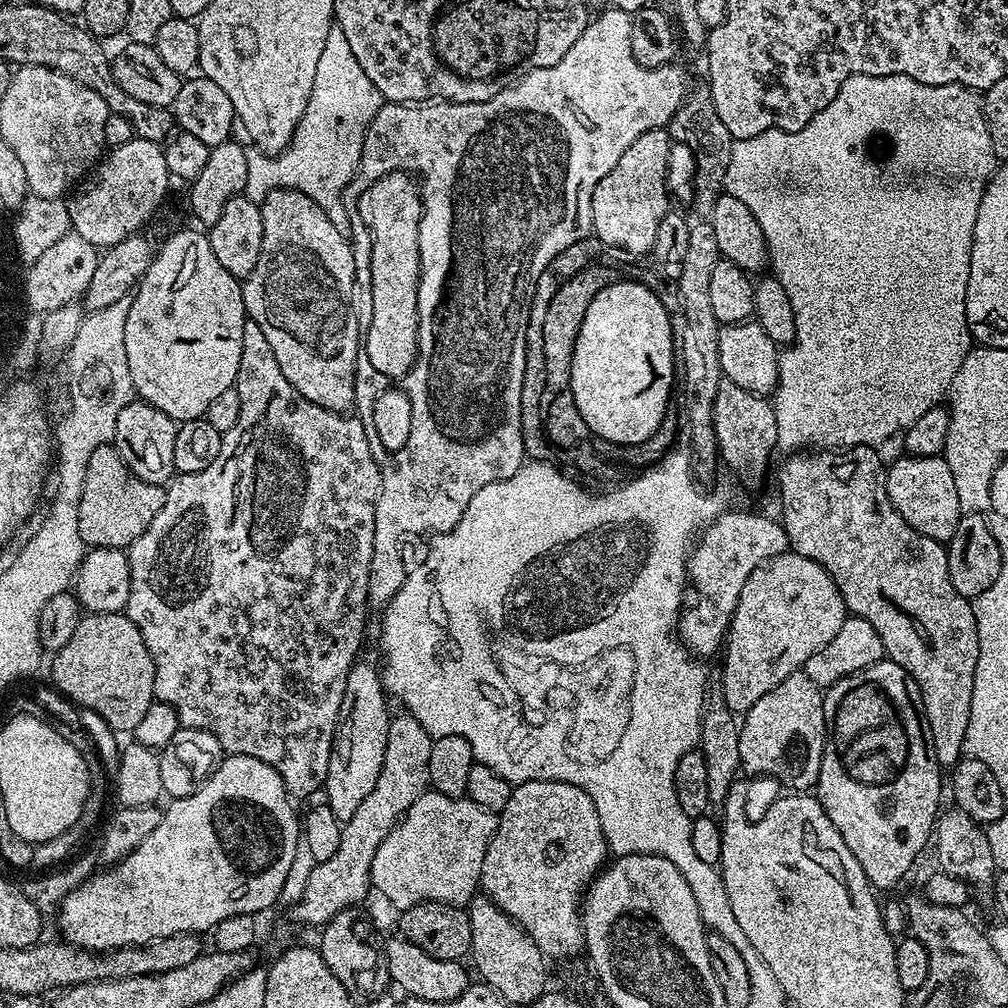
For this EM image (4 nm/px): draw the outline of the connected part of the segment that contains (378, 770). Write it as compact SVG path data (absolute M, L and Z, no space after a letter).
M357 662L352 665L346 678L346 694L342 698L340 717L336 723L336 736L332 740L330 770L322 789L330 810L341 822L354 818L358 806L370 795L370 790L382 774L382 762L386 754L386 734L388 733L389 697L384 691L384 681L379 667Z

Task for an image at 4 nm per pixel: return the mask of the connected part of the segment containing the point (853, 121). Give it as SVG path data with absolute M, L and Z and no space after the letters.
M851 76L846 78L846 82L842 82L834 102L830 102L830 106L826 106L821 112L814 114L814 118L810 118L810 122L806 122L806 126L802 130L784 132L781 128L771 128L754 138L733 140L732 149L730 150L730 166L726 166L724 192L742 202L746 202L746 210L750 210L750 214L754 214L754 218L758 218L758 226L762 226L762 234L766 238L771 275L776 276L778 282L782 282L786 294L790 294L790 306L794 306L796 339L780 352L780 377L776 383L774 393L776 421L780 427L778 444L781 449L796 448L792 450L804 450L809 446L815 446L820 450L847 450L857 448L859 444L880 446L883 440L888 440L891 436L899 437L911 424L918 422L918 418L922 418L922 414L926 414L926 410L937 407L943 401L940 399L943 396L945 399L949 395L954 378L958 374L966 354L972 351L974 347L972 334L968 331L968 323L966 322L966 290L970 282L970 254L974 242L974 222L978 218L978 206L982 202L984 188L989 180L996 175L997 167L998 157L996 148L993 146L988 133L988 119L984 117L984 101L981 93L970 88L963 88L960 84L930 86L909 76Z

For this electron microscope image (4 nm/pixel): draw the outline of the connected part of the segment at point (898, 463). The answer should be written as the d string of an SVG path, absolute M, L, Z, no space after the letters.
M901 455L901 460L896 460L887 465L888 477L886 478L886 490L890 494L890 502L902 518L919 536L934 538L941 542L947 542L954 538L954 530L958 530L958 522L962 515L960 499L958 498L958 486L954 486L954 474L950 474L950 466L944 461L943 455L938 456L913 456Z

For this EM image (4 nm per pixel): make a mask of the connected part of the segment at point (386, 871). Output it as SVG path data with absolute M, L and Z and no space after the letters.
M435 790L423 792L418 802L414 802L414 806L410 806L408 813L394 826L394 830L386 834L386 842L378 846L378 854L374 854L372 863L372 888L380 891L396 910L426 902L461 906L471 904L480 888L482 862L496 833L497 819L497 813L487 812L467 798L455 800Z

